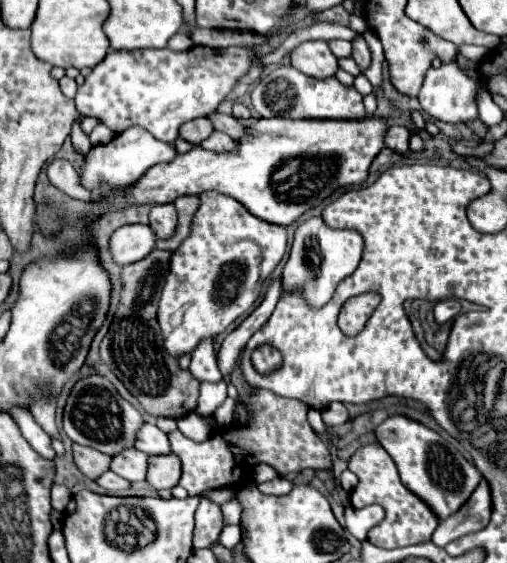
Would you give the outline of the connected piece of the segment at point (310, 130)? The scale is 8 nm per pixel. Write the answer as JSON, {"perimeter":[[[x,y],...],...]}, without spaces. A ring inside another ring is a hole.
{"perimeter":[[[260,118],[254,126],[250,126],[250,140],[242,140],[238,144],[238,152],[224,152],[216,154],[210,150],[202,150],[196,146],[192,152],[178,154],[172,162],[162,162],[150,168],[138,182],[122,192],[110,192],[100,204],[96,204],[84,220],[96,220],[106,212],[122,210],[128,206],[142,206],[142,204],[170,204],[180,196],[186,194],[202,194],[208,190],[216,190],[220,194],[232,196],[242,202],[254,216],[288,226],[306,210],[320,206],[324,198],[328,198],[336,188],[348,184],[362,184],[368,176],[368,168],[376,154],[384,146],[384,130],[386,122],[380,118],[366,118],[366,120],[286,120],[286,118]]]}

